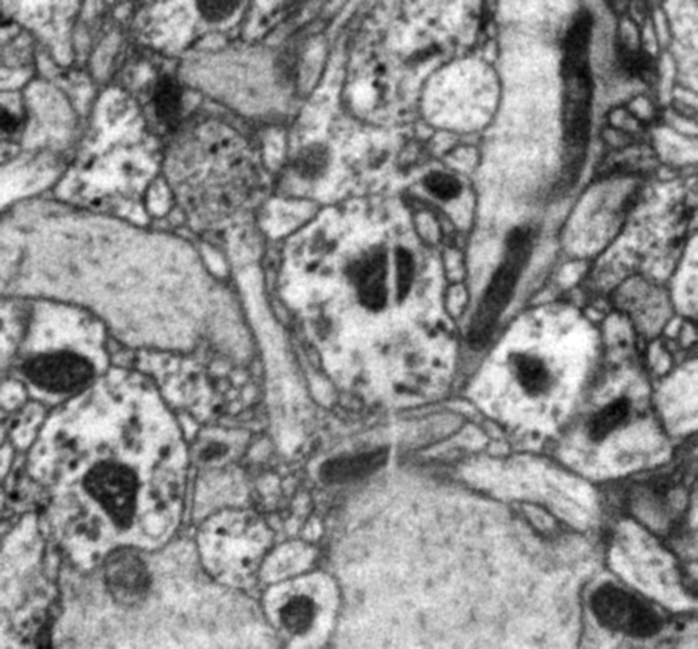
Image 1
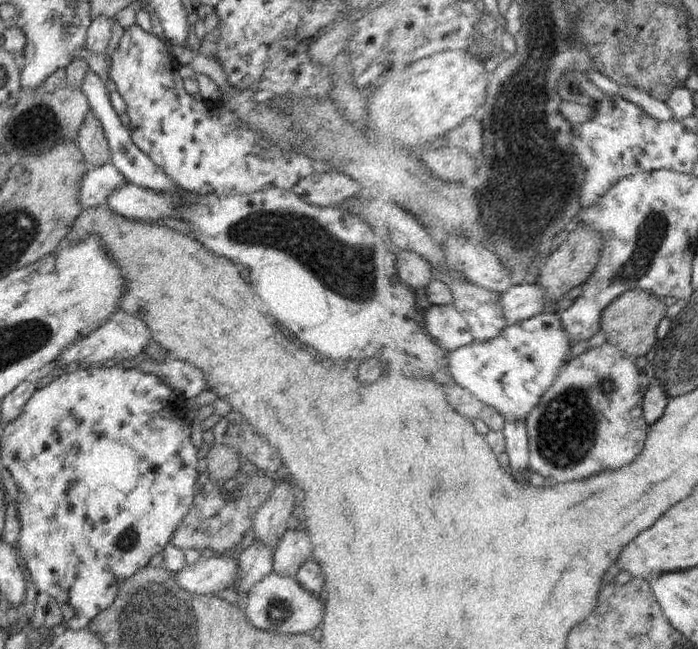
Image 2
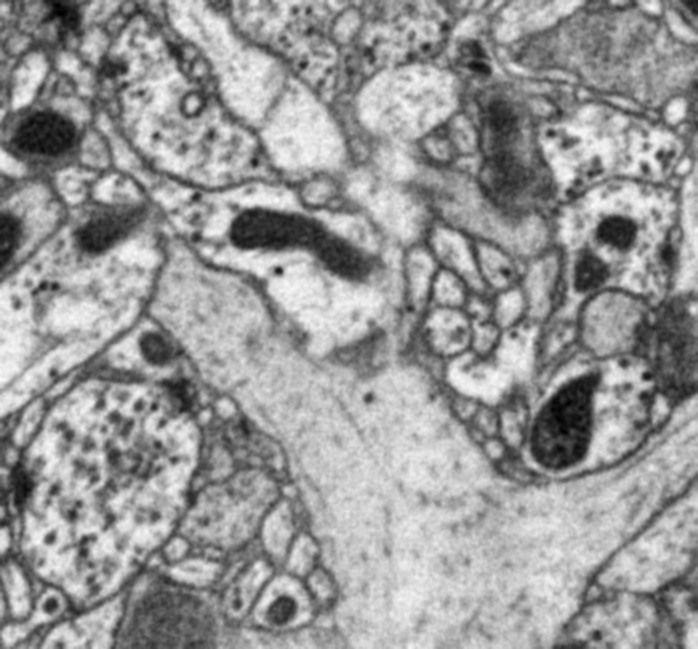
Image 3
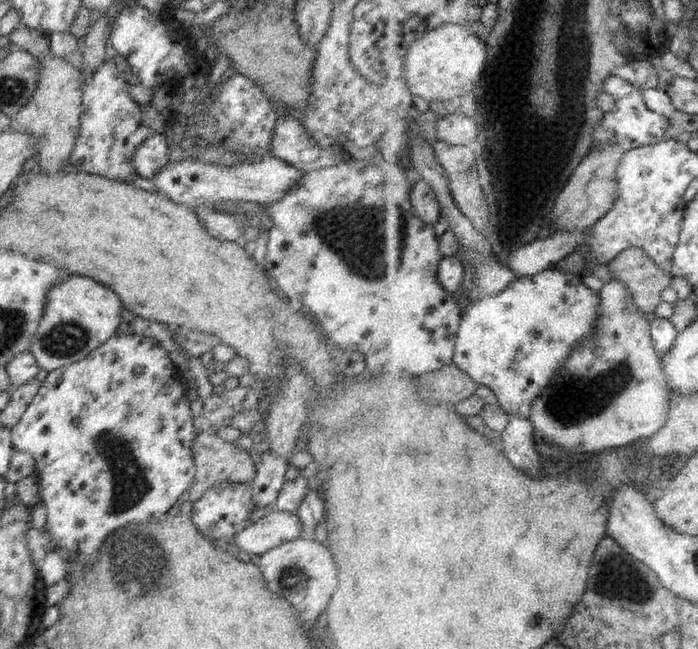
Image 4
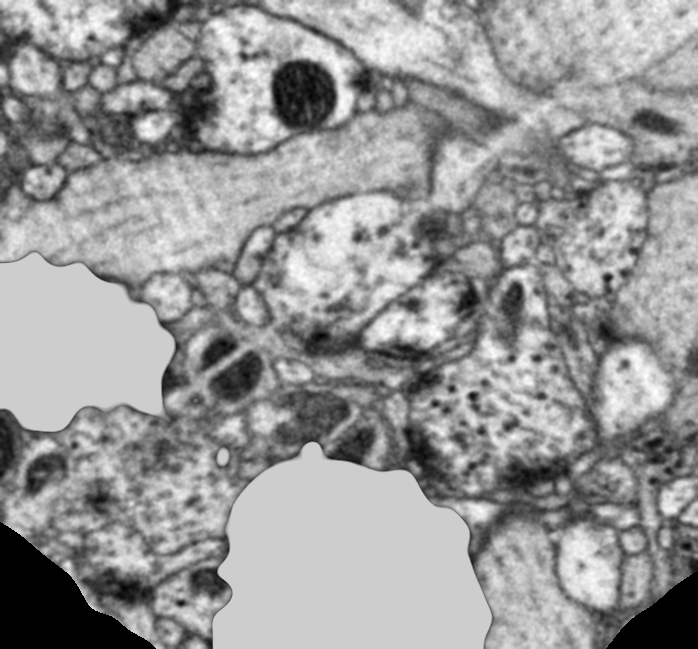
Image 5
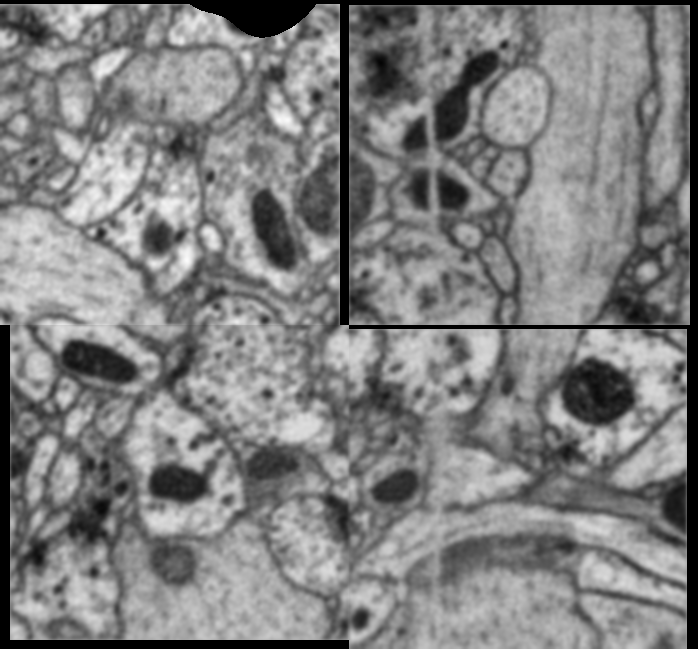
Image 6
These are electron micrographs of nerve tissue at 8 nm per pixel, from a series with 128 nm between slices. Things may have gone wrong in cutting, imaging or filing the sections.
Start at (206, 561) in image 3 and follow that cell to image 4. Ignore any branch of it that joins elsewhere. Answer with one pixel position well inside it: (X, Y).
(279, 527)

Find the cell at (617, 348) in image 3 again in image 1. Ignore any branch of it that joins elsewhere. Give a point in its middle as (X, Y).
(651, 305)

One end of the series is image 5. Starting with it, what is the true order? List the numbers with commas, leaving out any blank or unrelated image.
5, 6, 1, 4, 2, 3

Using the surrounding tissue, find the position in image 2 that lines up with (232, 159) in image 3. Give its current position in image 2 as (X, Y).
(224, 165)

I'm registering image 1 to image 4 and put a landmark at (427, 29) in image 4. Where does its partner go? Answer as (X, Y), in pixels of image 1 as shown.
(428, 61)

